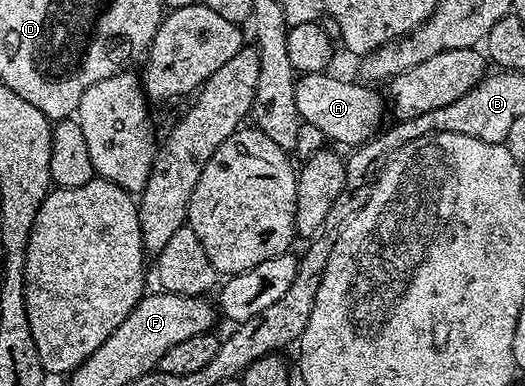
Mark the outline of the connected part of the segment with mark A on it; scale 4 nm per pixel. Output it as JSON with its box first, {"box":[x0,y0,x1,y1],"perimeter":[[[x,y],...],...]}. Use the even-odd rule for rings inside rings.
{"box":[294,72,388,148],"perimeter":[[[330,72],[301,75],[294,84],[299,119],[307,126],[320,128],[331,143],[339,142],[345,148],[364,145],[383,129],[382,117],[388,114],[388,106],[373,85],[358,82],[333,78]]]}

